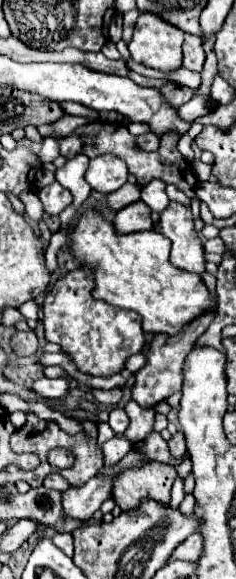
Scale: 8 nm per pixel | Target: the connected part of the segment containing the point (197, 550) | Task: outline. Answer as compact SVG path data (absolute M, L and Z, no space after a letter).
M191 534L185 542L181 542L175 550L173 550L173 554L171 554L171 558L169 558L169 562L171 560L183 560L183 562L195 562L197 560L197 556L201 556L201 544L203 544L203 540L201 540L201 534Z

